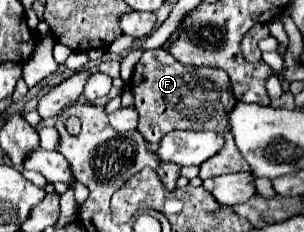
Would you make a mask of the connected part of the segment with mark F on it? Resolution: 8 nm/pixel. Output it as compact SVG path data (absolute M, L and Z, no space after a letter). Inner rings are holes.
M166 49L146 51L132 73L134 109L140 115L138 131L156 147L158 141L174 129L224 133L228 127L228 109L236 107L228 75L222 69L184 67Z

